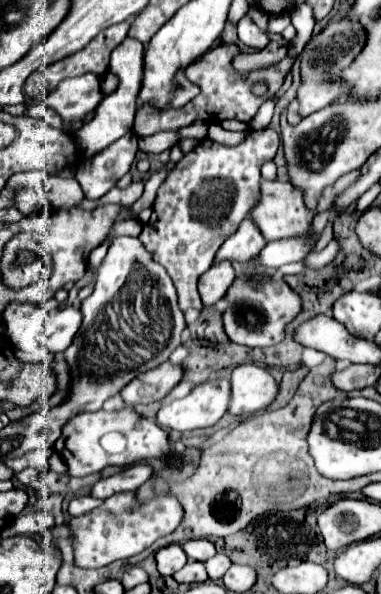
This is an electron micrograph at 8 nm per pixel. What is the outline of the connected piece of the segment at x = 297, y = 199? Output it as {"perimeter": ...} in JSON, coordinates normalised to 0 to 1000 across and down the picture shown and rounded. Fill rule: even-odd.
{"perimeter":[[[688,306],[688,330],[677,347],[661,350],[656,367],[672,374],[672,380],[688,387],[693,401],[703,407],[714,404],[745,404],[745,401],[766,401],[766,397],[819,397],[819,370],[829,360],[861,354],[871,347],[871,313],[850,316],[850,323],[840,327],[835,347],[819,354],[798,343],[798,323],[787,323],[787,316],[777,316],[761,306]]]}

